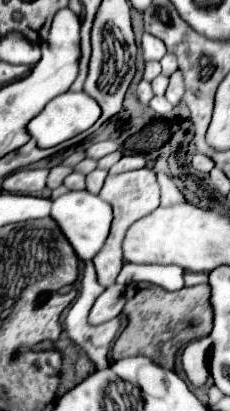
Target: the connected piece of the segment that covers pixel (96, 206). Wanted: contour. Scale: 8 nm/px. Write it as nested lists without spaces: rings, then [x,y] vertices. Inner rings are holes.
[[[80,190],[80,192],[68,192],[60,198],[56,198],[52,202],[50,216],[56,220],[56,224],[60,226],[60,230],[64,232],[64,236],[68,238],[68,242],[72,244],[76,254],[82,260],[90,260],[96,256],[96,252],[102,248],[102,244],[108,236],[110,220],[112,220],[112,208],[100,196],[94,196],[88,190]]]

